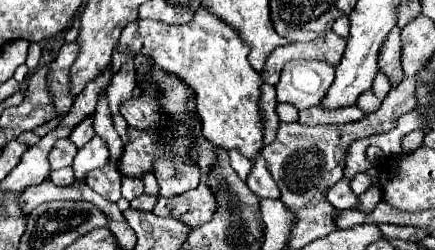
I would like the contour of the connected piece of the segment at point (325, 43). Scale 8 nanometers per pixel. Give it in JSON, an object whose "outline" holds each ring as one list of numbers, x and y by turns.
{"outline":[[333,30,325,32,325,36,321,36,321,40,311,40,311,42,289,42,281,48,275,48,269,54,269,60,265,62,265,68,261,72,263,82,267,84,277,84,281,68,289,62,289,60,297,60,297,58,315,58,315,60,323,60,327,64,337,66,341,56,345,52,345,40,341,36,337,36]]}

